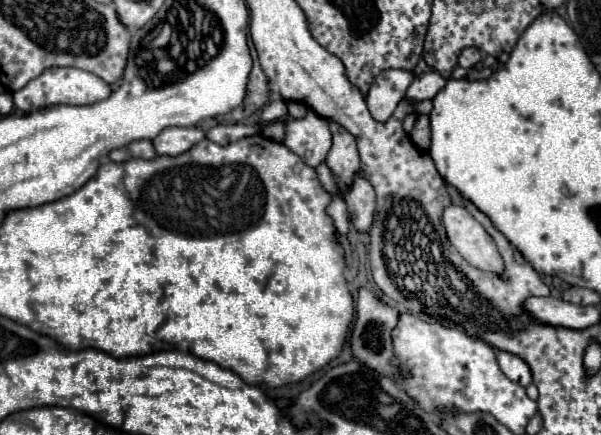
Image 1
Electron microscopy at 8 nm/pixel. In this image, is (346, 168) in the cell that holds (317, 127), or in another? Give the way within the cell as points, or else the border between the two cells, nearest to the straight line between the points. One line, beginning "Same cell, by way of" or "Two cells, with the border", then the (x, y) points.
Two cells, with the border (325, 162), (326, 156), (328, 155), (328, 152), (330, 152), (330, 148), (333, 144), (333, 136), (330, 132), (327, 119)

